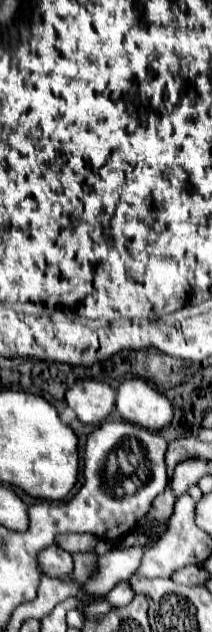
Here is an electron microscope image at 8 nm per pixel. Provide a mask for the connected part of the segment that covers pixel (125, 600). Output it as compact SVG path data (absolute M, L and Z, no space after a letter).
M126 581L126 583L120 583L118 587L114 587L110 593L106 593L102 599L106 599L106 603L110 603L114 607L122 607L122 605L128 605L132 601L132 597L134 597L134 593Z

